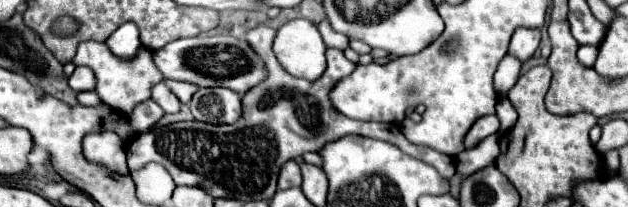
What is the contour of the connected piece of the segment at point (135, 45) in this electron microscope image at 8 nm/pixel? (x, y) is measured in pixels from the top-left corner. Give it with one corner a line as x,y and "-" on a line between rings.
125,23
121,25
107,41
109,49
119,55
119,57
125,57
125,59
131,59
135,57
137,49
141,47
141,41
139,41
139,31
133,23

